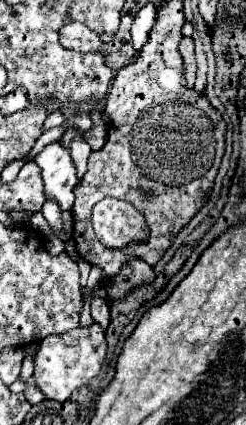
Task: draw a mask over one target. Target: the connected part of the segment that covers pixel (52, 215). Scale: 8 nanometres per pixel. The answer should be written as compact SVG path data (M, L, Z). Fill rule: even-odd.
M49 199L49 201L45 201L45 205L43 205L43 215L45 215L45 219L49 221L49 225L55 229L55 235L61 239L61 241L69 241L69 237L65 235L65 231L63 231L63 221L61 221L61 209L55 205L55 201L53 199Z

